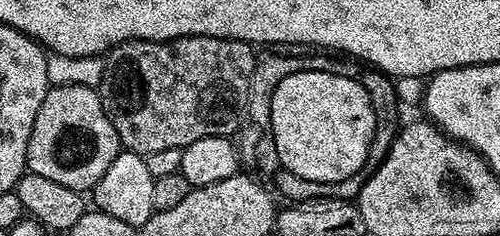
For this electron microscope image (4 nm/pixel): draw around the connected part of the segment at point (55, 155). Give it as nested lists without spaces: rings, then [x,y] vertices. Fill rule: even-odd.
[[[52,86],[46,100],[42,100],[42,108],[38,108],[38,116],[34,116],[34,128],[30,132],[28,145],[27,169],[38,176],[46,176],[57,184],[66,184],[66,188],[74,188],[81,192],[91,191],[106,176],[106,168],[121,153],[120,137],[114,132],[114,124],[104,111],[99,93],[91,86]]]

